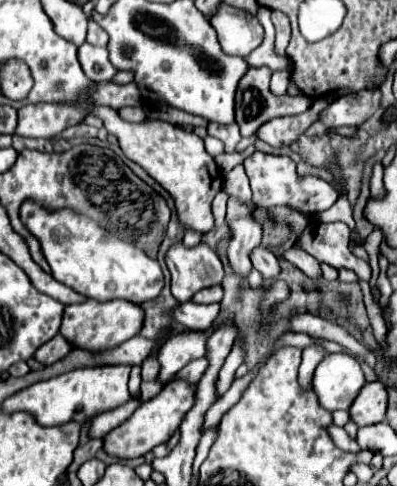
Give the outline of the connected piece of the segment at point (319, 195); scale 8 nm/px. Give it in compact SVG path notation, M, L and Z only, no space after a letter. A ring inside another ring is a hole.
M253 152L249 158L245 158L245 172L253 190L253 204L263 206L263 208L287 204L289 208L297 208L305 216L315 216L331 208L338 199L337 191L325 180L313 178L313 176L299 178L295 172L295 164L287 156L277 158L271 154Z

